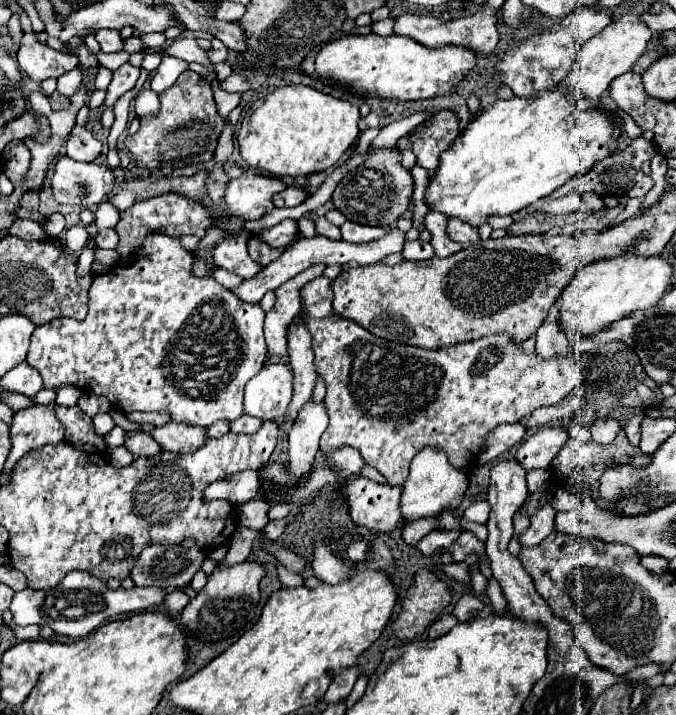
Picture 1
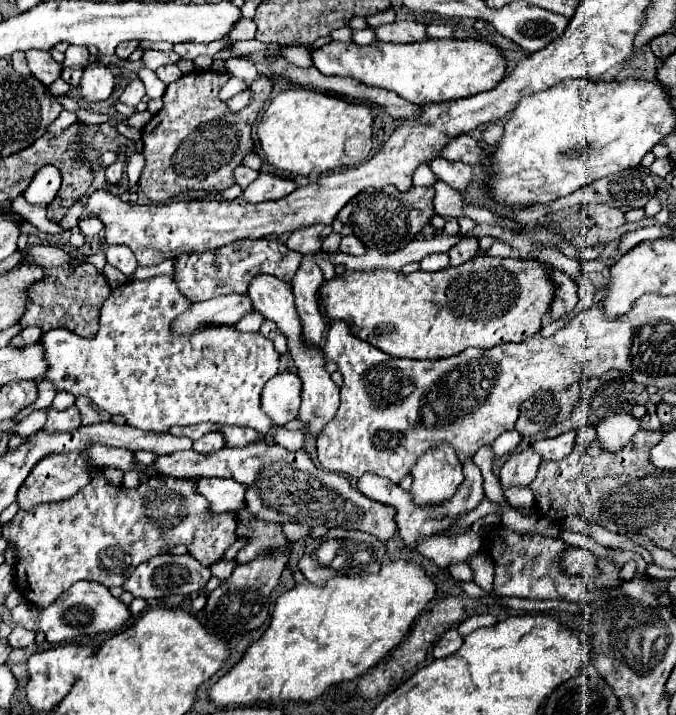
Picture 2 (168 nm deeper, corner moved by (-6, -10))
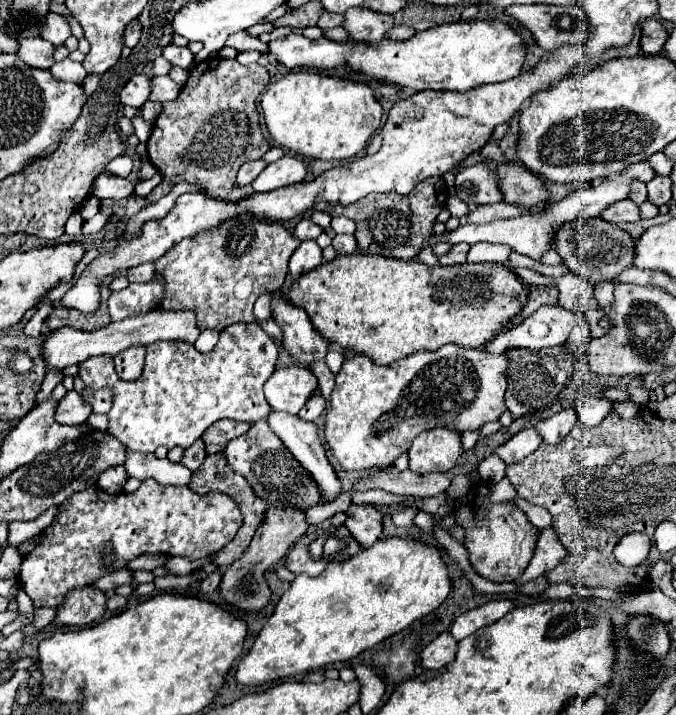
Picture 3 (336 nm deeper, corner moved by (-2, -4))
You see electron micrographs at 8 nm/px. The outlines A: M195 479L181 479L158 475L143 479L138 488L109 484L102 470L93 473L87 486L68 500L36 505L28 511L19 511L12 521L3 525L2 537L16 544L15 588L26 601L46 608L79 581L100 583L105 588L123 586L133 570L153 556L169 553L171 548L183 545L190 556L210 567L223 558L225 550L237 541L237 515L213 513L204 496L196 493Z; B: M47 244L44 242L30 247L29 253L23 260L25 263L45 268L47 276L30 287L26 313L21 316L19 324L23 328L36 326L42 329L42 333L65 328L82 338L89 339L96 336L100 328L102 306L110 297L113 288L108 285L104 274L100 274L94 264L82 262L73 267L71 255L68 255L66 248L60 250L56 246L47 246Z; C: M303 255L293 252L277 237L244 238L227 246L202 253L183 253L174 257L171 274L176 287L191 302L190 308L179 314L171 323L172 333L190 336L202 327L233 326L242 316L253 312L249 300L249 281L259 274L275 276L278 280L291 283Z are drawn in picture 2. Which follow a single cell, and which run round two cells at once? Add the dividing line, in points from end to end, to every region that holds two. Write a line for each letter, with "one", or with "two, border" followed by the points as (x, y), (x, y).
A: one
B: one
C: two, border (247, 295), (239, 293), (223, 294), (191, 304)

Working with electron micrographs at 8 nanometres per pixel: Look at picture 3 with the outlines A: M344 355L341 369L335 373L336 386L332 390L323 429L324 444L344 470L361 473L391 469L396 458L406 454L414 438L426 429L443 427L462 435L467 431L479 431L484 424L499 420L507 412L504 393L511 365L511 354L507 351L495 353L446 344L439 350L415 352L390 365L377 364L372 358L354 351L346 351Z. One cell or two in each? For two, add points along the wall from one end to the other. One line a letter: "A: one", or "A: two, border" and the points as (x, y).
A: one

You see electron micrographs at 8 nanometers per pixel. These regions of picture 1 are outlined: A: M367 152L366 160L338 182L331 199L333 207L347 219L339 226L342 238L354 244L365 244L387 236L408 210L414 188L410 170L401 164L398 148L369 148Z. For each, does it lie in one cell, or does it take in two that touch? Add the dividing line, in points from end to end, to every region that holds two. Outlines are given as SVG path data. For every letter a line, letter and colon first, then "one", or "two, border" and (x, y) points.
A: two, border (347, 221), (355, 221), (366, 225), (388, 225), (390, 227)

